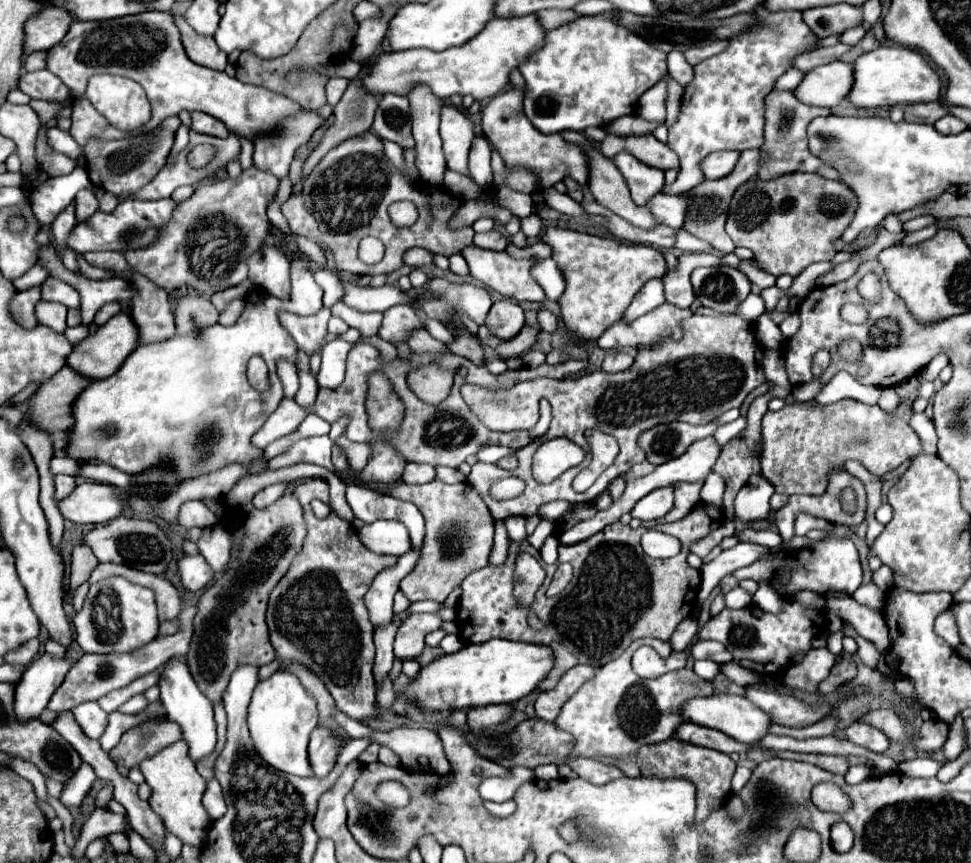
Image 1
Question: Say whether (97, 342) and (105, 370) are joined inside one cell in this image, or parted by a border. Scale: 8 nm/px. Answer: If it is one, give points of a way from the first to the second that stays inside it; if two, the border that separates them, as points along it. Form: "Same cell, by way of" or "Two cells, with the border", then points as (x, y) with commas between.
Same cell, by way of (107, 356)

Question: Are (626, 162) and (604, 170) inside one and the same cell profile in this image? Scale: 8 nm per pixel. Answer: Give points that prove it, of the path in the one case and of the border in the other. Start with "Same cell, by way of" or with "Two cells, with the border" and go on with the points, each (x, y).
Two cells, with the border (611, 160), (622, 174), (622, 177), (625, 177), (632, 201), (636, 205), (645, 206)

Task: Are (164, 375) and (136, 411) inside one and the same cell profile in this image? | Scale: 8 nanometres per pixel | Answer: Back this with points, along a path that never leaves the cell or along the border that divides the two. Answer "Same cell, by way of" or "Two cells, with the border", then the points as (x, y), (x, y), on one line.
Same cell, by way of (157, 392)

